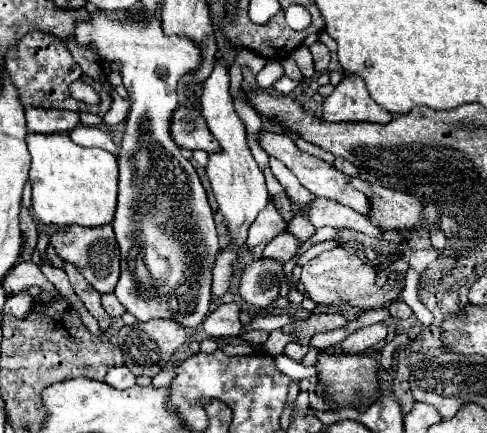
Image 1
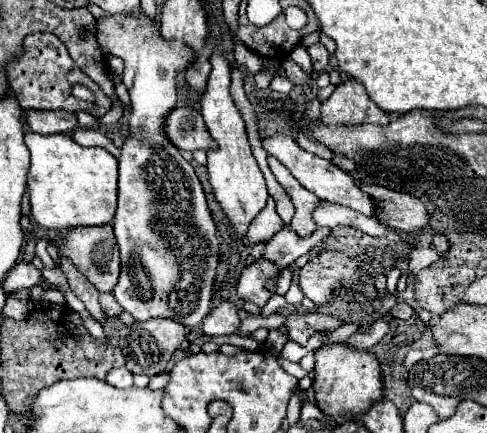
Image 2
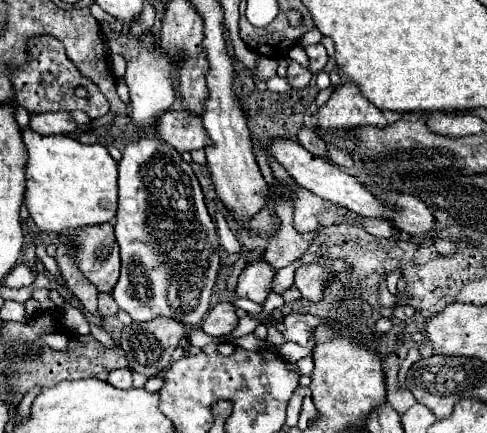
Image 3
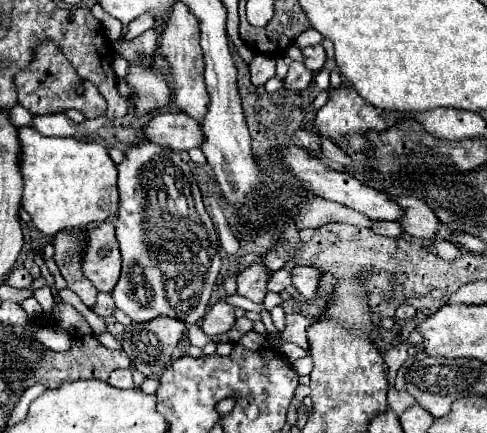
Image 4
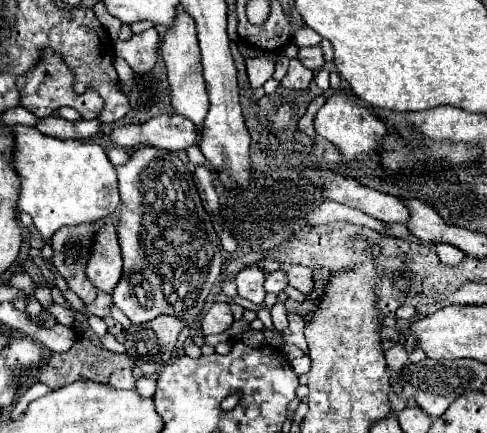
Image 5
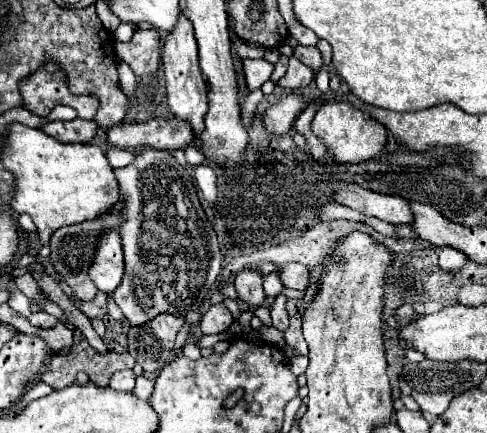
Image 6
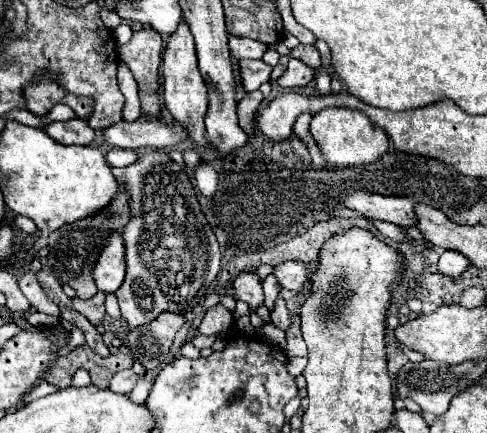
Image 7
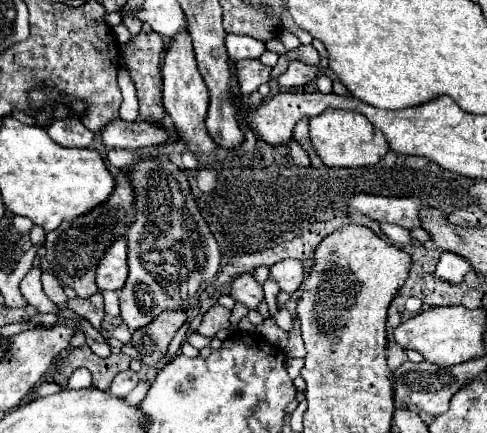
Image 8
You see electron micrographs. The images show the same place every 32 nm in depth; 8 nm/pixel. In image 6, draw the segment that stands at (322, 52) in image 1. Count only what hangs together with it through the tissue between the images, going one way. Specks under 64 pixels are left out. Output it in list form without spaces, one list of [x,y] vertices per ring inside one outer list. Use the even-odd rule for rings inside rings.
[[[298,44],[294,48],[294,56],[300,62],[304,62],[306,66],[310,66],[312,70],[320,70],[322,68],[322,56],[320,56],[320,52],[318,52],[316,46],[302,46],[302,44]]]

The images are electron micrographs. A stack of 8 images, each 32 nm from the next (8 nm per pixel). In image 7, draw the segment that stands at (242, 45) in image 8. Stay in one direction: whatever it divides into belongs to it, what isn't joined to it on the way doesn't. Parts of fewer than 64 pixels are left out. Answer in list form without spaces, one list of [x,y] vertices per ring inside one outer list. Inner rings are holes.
[[[228,36],[228,48],[230,48],[230,54],[238,60],[262,58],[262,54],[268,50],[266,44],[252,38],[242,38],[242,36]]]

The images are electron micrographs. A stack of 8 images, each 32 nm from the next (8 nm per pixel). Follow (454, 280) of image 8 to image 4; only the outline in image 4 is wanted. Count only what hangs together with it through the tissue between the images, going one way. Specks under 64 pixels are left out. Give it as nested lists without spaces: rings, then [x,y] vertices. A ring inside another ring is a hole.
[[[436,240],[436,254],[446,260],[446,262],[454,262],[458,260],[462,254],[460,254],[460,248],[456,248],[456,244],[448,242],[448,240]]]

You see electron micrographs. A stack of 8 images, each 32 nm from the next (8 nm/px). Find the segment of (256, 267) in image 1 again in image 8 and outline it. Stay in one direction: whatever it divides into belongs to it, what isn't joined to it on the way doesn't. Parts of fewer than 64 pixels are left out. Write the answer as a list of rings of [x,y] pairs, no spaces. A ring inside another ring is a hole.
[[[242,274],[232,282],[230,296],[234,298],[234,302],[244,304],[248,310],[258,308],[258,304],[264,300],[262,286],[258,286],[254,276],[250,276],[250,274]]]

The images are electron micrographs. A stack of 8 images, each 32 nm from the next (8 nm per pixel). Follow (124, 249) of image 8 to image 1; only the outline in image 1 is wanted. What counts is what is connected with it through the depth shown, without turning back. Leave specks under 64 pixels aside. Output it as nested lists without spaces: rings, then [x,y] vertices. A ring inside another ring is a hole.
[[[68,226],[64,230],[58,230],[50,238],[50,244],[56,248],[58,256],[66,262],[72,262],[100,294],[114,292],[114,286],[120,276],[120,252],[118,252],[118,244],[110,226],[98,226],[98,228]]]

